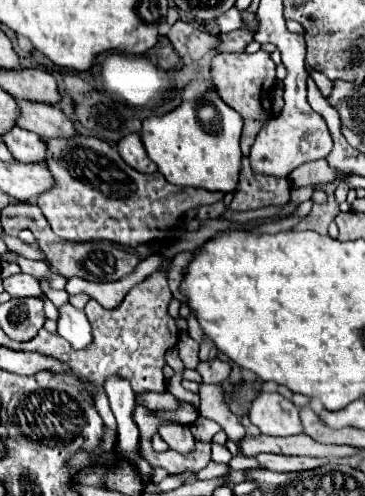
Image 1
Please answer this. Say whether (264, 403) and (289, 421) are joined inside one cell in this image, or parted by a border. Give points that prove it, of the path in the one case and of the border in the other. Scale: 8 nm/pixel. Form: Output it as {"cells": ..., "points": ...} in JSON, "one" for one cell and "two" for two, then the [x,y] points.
{"cells":"one","points":[[275,413]]}

